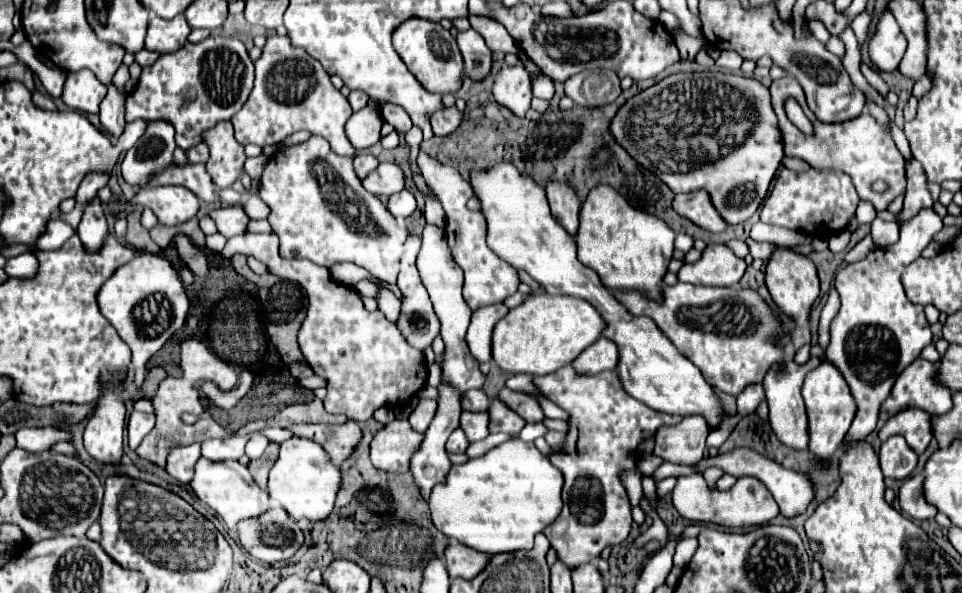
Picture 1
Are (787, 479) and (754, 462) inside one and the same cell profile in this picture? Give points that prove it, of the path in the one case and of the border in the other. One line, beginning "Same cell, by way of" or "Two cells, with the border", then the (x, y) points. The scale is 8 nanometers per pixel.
Same cell, by way of (771, 467)

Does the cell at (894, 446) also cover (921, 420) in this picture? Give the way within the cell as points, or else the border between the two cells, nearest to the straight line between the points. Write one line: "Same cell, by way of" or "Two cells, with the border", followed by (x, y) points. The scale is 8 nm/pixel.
Two cells, with the border (883, 442), (895, 435), (903, 436), (905, 441), (907, 441), (907, 445), (918, 456)

